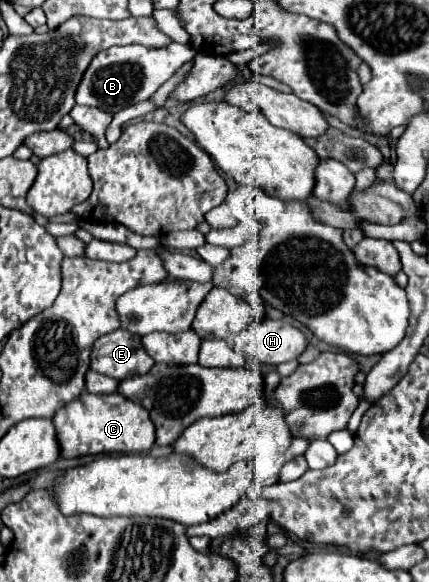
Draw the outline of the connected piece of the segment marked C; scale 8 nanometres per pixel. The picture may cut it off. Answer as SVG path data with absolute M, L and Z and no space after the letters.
M86 384L79 400L73 400L67 406L63 406L61 410L57 410L55 416L53 416L53 422L55 422L55 428L57 428L57 438L59 438L59 444L61 444L61 456L63 458L81 458L81 456L87 456L87 454L111 454L111 452L117 452L117 454L119 452L149 452L149 448L155 444L155 424L153 424L149 412L141 404L137 404L133 400L127 400L119 392L113 392L113 394L93 394L87 390Z

